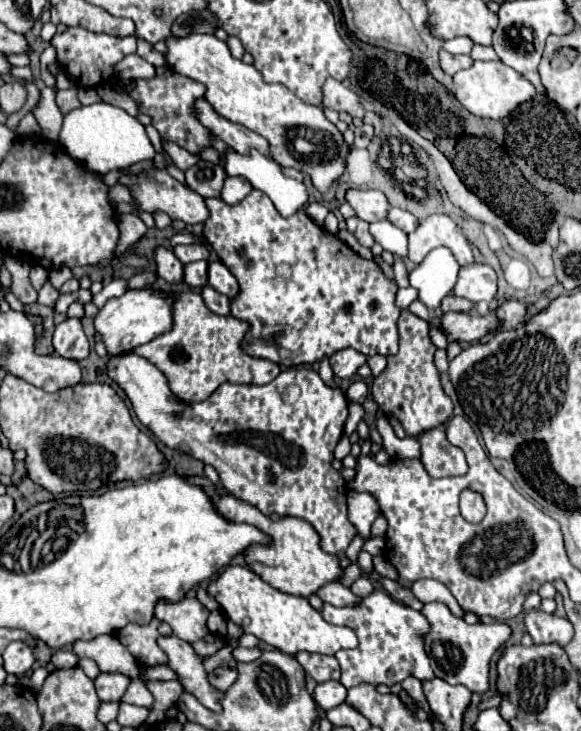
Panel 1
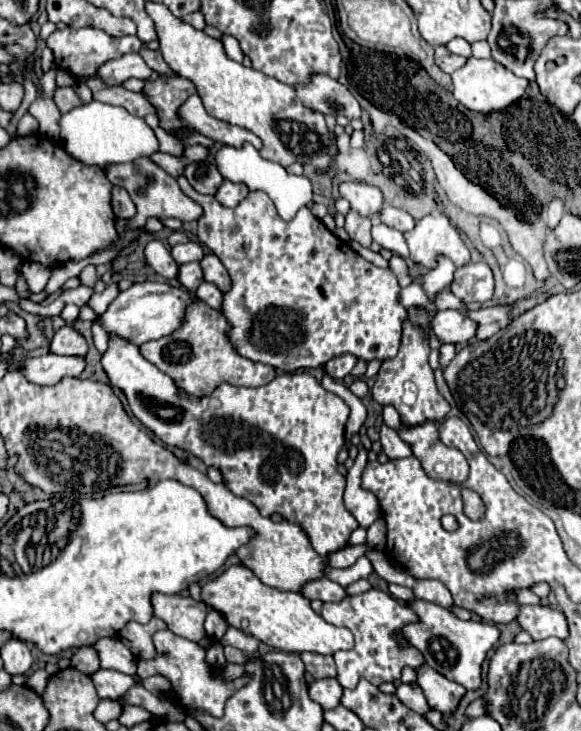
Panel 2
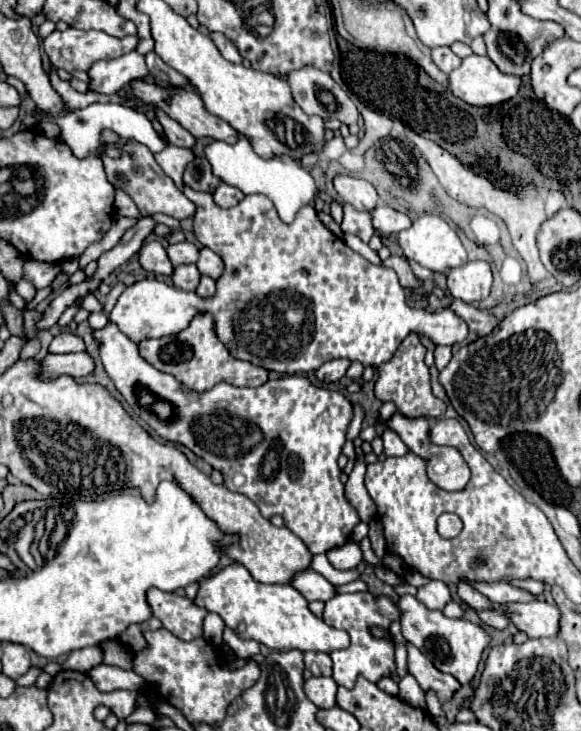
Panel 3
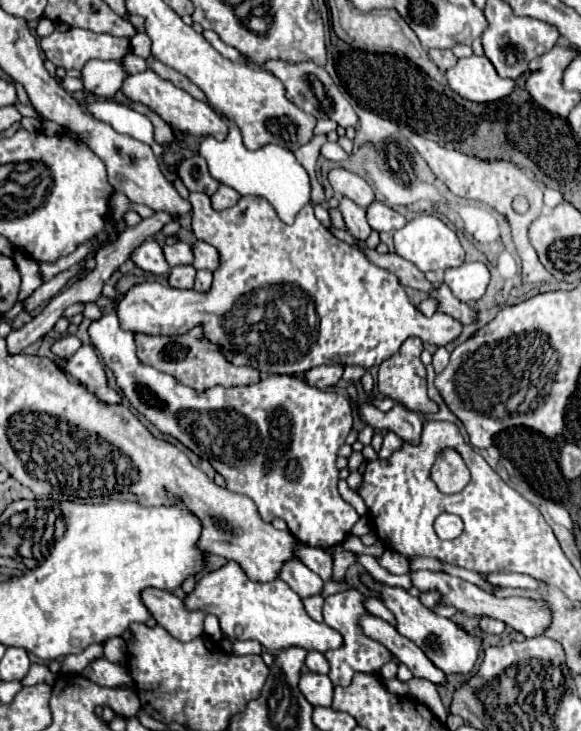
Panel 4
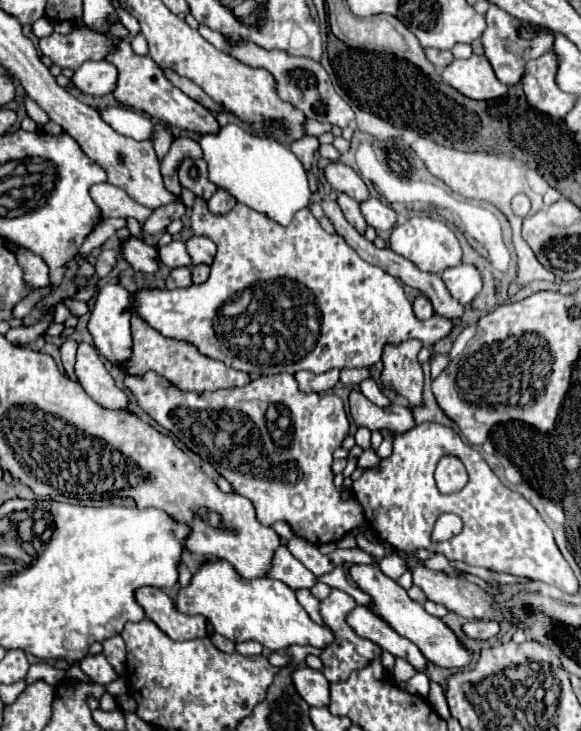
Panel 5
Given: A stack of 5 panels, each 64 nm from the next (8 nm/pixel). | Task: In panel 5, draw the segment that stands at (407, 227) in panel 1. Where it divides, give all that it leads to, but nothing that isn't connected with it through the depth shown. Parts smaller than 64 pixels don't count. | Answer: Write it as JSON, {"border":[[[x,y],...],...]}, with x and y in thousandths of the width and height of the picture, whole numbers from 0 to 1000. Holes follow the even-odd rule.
{"border":[[[644,268],[620,276],[620,287],[623,287],[623,295],[633,304],[633,309],[640,309],[647,317],[671,315],[682,306],[682,290]]]}

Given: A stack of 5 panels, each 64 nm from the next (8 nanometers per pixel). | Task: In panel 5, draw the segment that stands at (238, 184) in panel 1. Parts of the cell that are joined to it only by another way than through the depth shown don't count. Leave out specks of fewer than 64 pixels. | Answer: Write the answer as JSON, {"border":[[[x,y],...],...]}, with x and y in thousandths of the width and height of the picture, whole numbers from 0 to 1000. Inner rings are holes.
{"border":[[[375,260],[361,274],[358,274],[358,287],[365,293],[392,293],[399,285],[406,282],[406,274],[386,263],[386,260]]]}

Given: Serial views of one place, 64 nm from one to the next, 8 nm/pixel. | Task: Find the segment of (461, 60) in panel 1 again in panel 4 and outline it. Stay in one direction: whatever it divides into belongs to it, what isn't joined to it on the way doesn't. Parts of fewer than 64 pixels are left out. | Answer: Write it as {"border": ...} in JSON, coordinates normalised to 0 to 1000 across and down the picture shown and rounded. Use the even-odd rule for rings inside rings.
{"border":[[[740,68],[737,74],[740,74],[744,85],[747,85],[761,98],[768,98],[771,93],[778,93],[778,90],[785,88],[785,77],[778,74],[778,68]]]}

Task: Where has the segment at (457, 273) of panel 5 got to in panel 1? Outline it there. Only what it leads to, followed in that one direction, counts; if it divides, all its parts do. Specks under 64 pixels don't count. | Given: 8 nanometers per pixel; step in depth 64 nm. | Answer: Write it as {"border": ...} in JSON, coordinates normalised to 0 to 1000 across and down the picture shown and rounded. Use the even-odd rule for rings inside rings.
{"border":[[[809,361],[792,367],[781,402],[809,413],[843,413],[854,405],[854,372],[840,361]]]}

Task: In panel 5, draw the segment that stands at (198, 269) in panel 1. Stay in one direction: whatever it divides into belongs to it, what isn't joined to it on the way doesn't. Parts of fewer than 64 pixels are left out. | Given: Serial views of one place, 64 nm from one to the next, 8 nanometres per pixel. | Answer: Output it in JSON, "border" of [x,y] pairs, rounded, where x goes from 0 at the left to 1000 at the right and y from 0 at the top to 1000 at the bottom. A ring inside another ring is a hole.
{"border":[[[299,367],[286,383],[286,394],[303,397],[303,394],[324,394],[324,391],[330,391],[327,367]]]}

